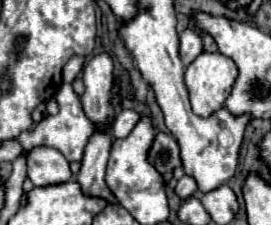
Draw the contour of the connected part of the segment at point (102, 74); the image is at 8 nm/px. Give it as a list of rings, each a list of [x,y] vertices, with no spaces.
[[[99,53],[91,57],[83,67],[83,109],[95,125],[113,123],[115,111],[111,105],[111,85],[113,85],[113,57],[109,53]]]

